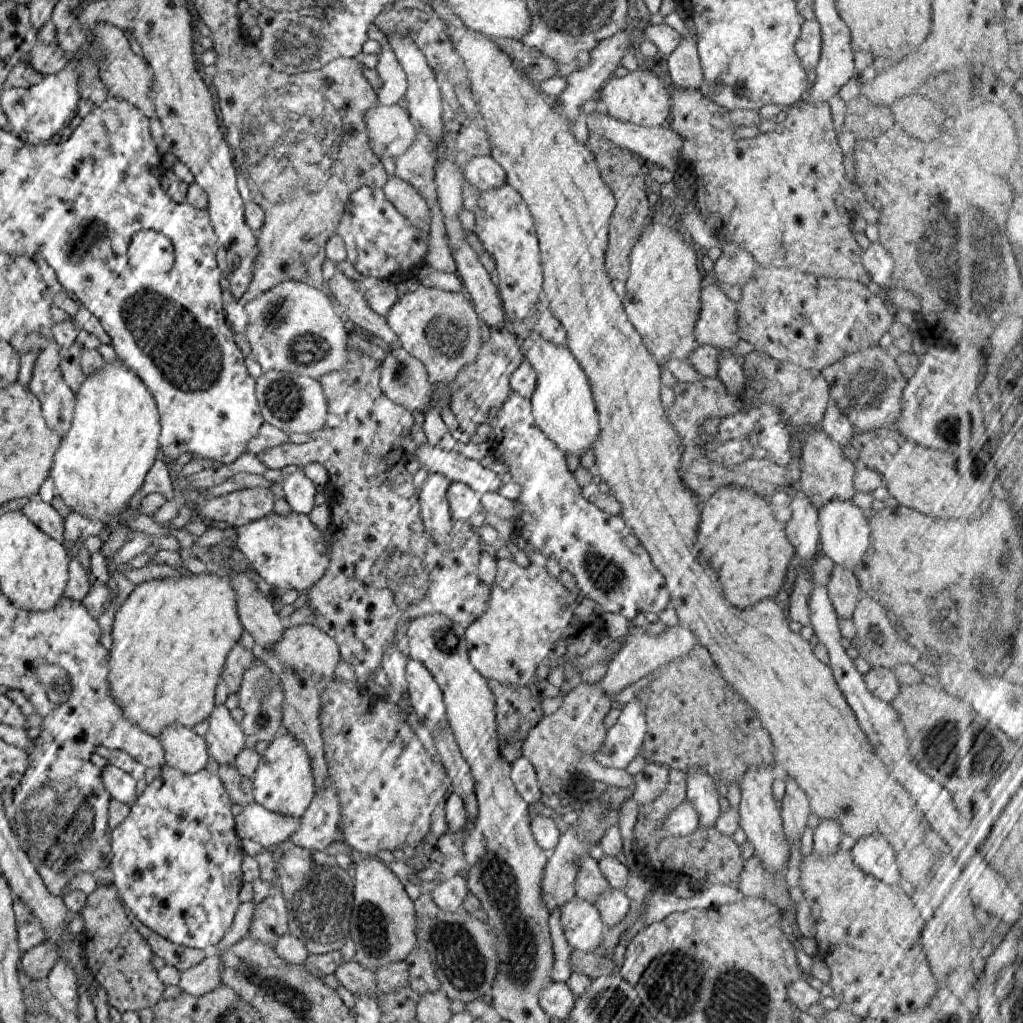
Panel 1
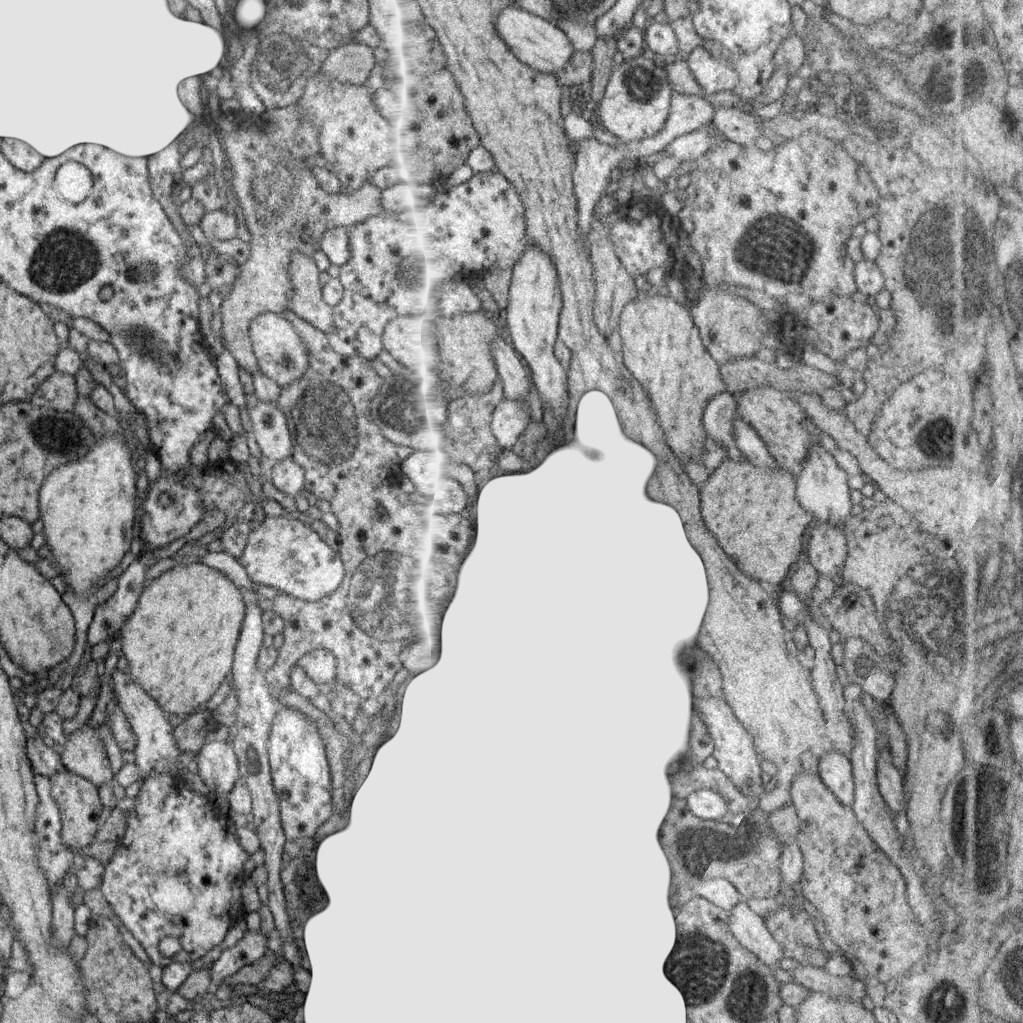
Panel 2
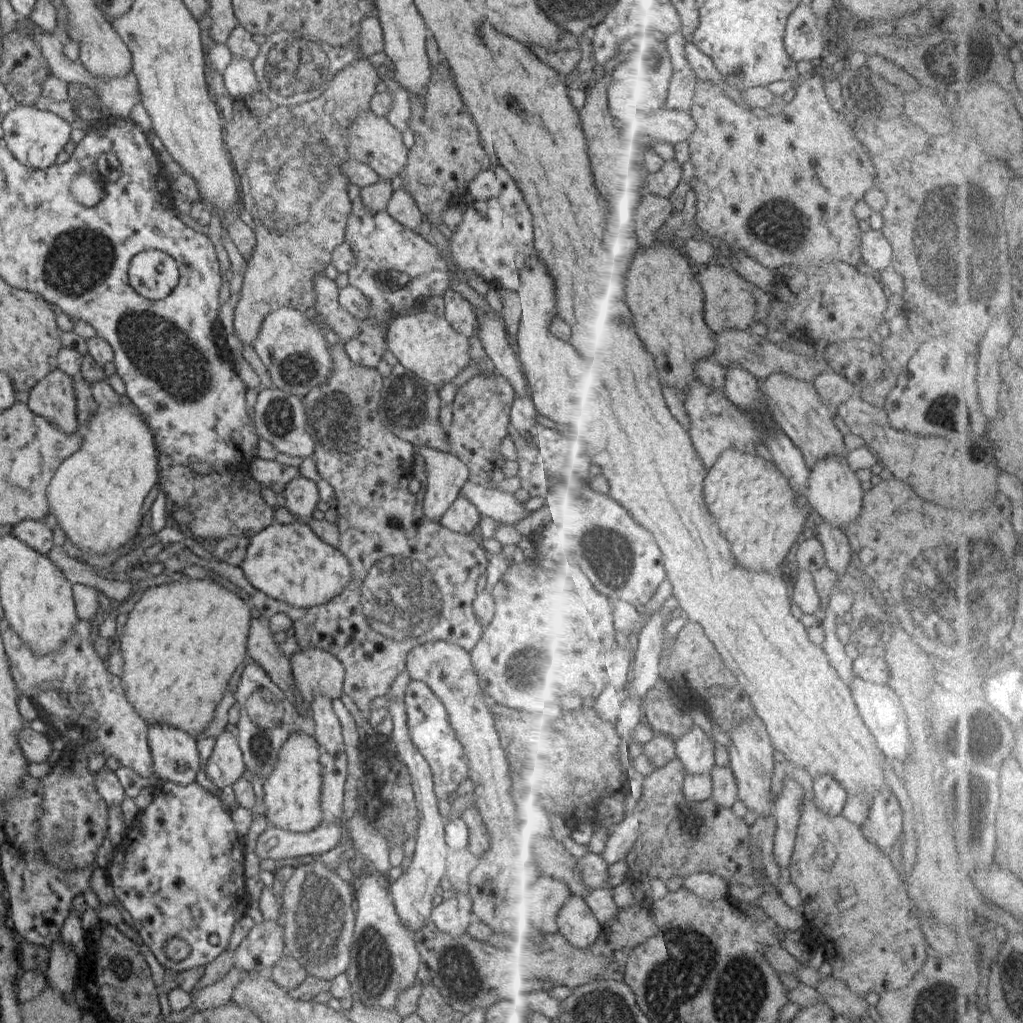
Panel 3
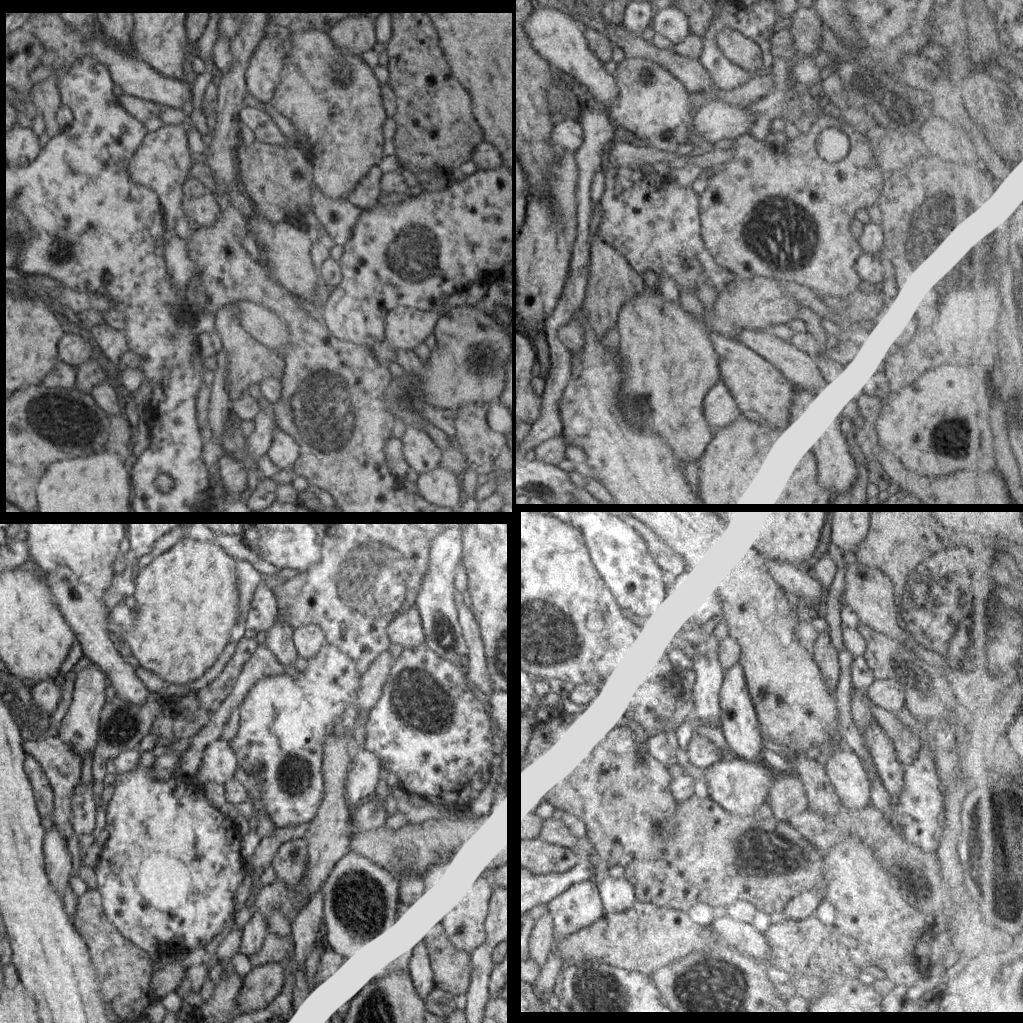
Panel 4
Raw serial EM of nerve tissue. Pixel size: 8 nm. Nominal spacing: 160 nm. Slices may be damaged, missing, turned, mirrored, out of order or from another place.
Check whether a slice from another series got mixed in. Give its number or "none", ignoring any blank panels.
none

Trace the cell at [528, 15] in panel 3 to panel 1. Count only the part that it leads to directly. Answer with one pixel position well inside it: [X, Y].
[497, 15]

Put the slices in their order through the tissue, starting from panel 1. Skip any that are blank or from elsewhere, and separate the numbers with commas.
1, 3, 2, 4

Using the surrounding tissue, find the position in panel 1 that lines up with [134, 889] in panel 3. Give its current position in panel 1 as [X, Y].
[132, 869]

